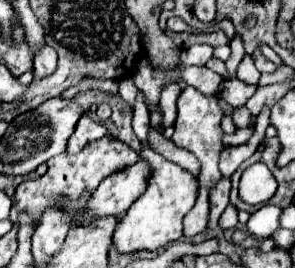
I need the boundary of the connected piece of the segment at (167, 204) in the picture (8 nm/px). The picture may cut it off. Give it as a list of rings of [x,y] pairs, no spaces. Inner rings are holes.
[[[142,92],[136,94],[136,110],[132,118],[132,126],[136,136],[142,142],[142,154],[140,158],[150,160],[152,164],[152,176],[148,182],[146,192],[128,208],[128,212],[120,218],[120,224],[114,232],[114,246],[118,252],[134,252],[134,250],[157,250],[168,242],[176,242],[182,238],[182,220],[190,212],[190,208],[196,204],[198,196],[198,180],[194,178],[192,172],[180,168],[174,162],[164,160],[160,154],[156,154],[148,142],[148,110],[146,104],[142,102]]]

